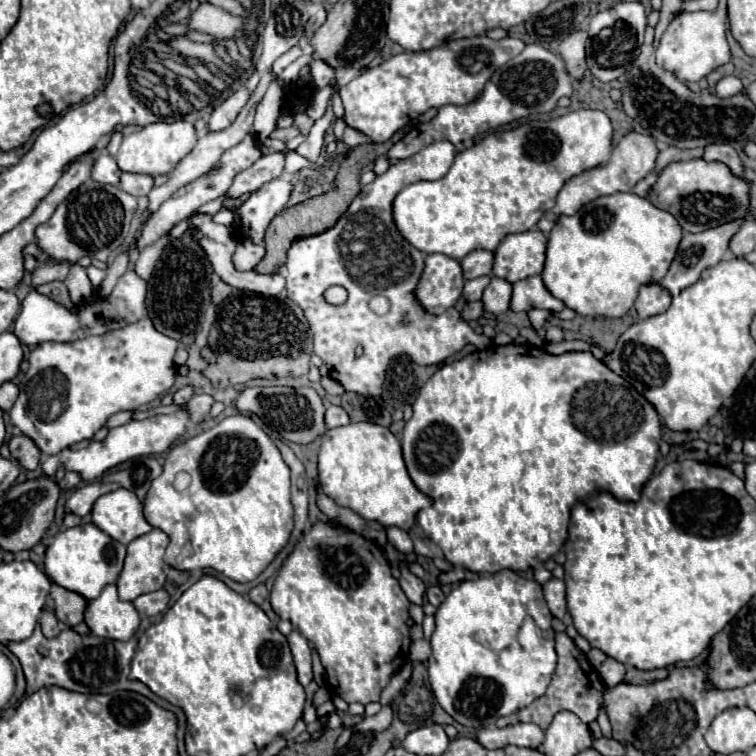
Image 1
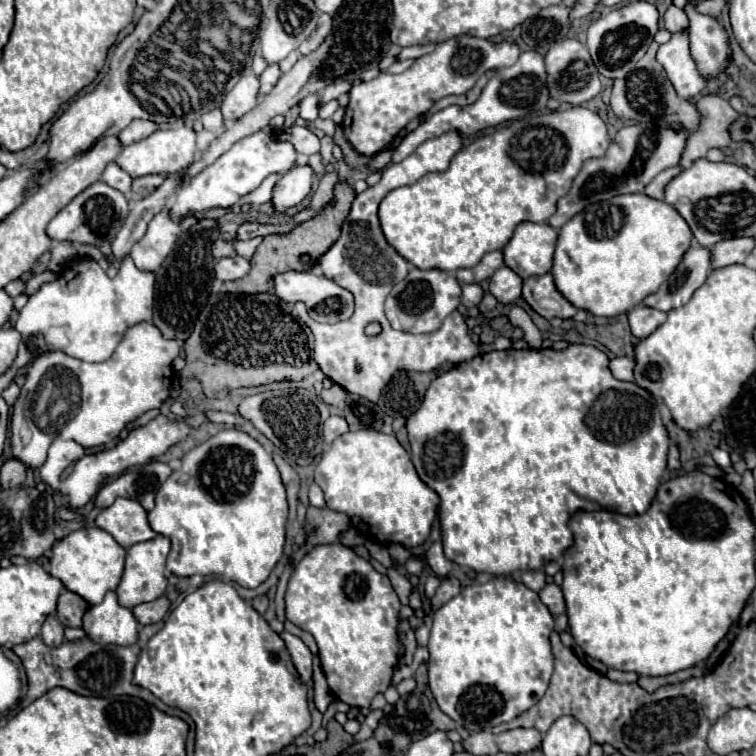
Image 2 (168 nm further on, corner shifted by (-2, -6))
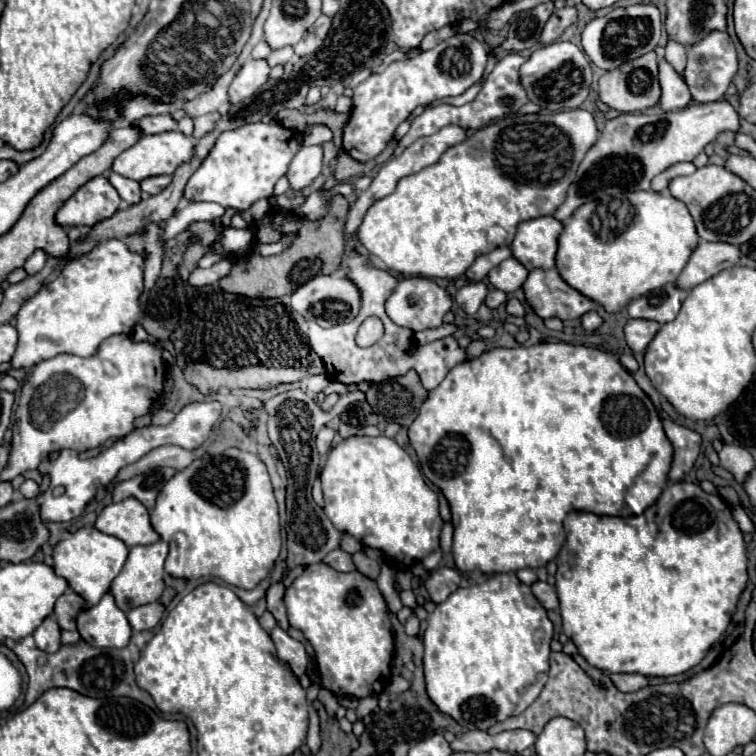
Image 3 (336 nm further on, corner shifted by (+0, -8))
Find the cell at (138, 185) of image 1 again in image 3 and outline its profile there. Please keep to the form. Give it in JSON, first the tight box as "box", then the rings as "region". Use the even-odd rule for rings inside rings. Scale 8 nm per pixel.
{"box":[139,175,171,195],"region":[[[171,175],[147,177],[147,179],[143,179],[139,185],[141,185],[141,191],[143,191],[143,195],[157,195],[159,191],[163,191],[163,189],[167,187],[167,183],[171,183]]]}

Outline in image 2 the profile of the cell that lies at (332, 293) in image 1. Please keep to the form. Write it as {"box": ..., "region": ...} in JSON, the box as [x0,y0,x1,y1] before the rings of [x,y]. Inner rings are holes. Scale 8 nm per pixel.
{"box":[275,266,353,323],"region":[[[317,266],[307,269],[307,271],[289,271],[289,273],[277,275],[275,291],[277,291],[277,297],[285,303],[297,303],[297,301],[305,303],[311,319],[315,319],[319,323],[337,323],[337,321],[345,321],[353,315],[353,295],[347,289],[343,289],[341,285],[337,285],[335,281],[327,279]]]}

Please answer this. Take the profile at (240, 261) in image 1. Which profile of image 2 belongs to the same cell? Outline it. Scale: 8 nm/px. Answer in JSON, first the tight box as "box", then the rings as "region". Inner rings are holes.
{"box":[215,257,251,281],"region":[[[223,257],[217,261],[215,265],[215,277],[221,281],[233,281],[233,279],[241,279],[249,273],[251,263],[243,257]]]}

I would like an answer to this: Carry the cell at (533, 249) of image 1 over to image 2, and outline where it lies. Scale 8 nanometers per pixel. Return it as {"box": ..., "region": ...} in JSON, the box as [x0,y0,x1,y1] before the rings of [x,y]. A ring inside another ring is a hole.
{"box":[505,221,557,279],"region":[[[525,221],[505,245],[505,265],[523,279],[551,271],[557,231],[549,223]]]}

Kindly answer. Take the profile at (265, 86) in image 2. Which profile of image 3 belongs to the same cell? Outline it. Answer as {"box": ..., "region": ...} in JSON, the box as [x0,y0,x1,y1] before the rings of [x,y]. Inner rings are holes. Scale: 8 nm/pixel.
{"box":[267,47,293,67],"region":[[[285,47],[283,51],[273,51],[273,53],[269,55],[267,63],[269,63],[269,67],[277,67],[277,65],[281,65],[283,61],[289,61],[291,57],[293,57],[293,49],[291,49],[291,47]]]}

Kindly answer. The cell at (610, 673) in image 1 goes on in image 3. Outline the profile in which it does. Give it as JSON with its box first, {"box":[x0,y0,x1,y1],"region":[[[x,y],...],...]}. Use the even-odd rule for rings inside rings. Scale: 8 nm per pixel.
{"box":[609,673,647,691],"region":[[[625,673],[625,675],[609,675],[611,681],[615,683],[615,687],[619,691],[639,691],[641,687],[647,685],[647,677],[645,675],[635,675],[635,673]]]}

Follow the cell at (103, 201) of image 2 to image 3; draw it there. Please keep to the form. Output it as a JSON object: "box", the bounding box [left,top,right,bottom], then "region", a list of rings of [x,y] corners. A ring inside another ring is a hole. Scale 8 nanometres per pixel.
{"box":[57,175,121,227],"region":[[[99,175],[85,183],[65,205],[57,211],[57,225],[61,227],[95,227],[99,221],[109,219],[119,209],[121,197],[111,187],[107,177]]]}

